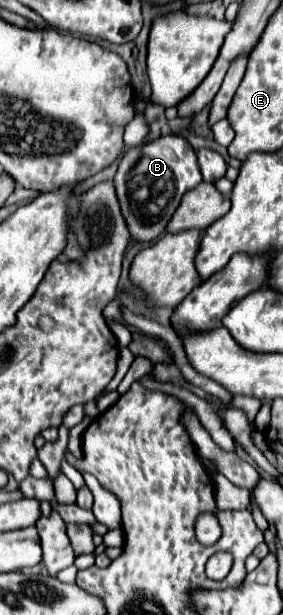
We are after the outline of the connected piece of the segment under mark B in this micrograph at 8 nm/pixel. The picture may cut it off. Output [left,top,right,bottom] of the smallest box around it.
[113,134,201,242]

